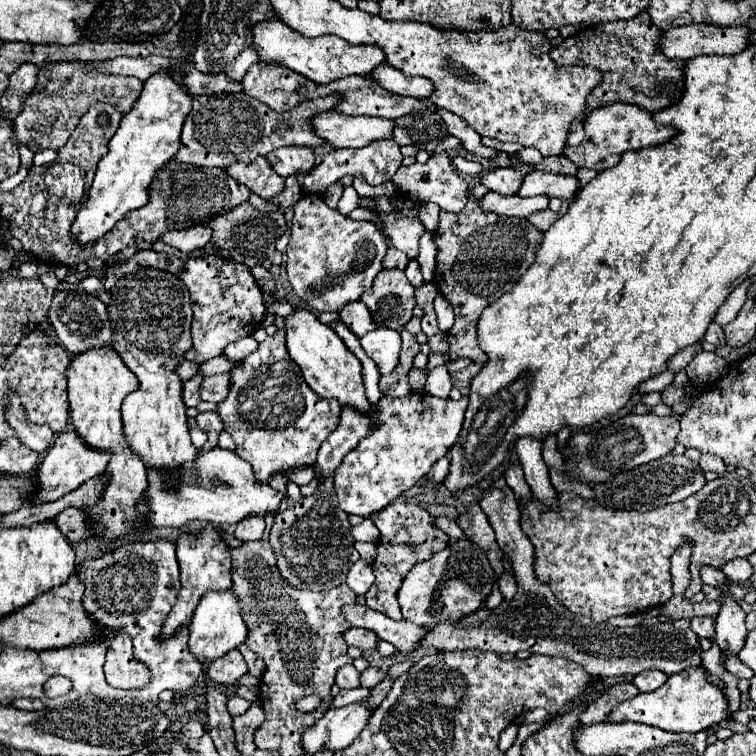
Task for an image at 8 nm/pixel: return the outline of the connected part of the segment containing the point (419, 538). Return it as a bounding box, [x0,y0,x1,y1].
[367,499,449,621]

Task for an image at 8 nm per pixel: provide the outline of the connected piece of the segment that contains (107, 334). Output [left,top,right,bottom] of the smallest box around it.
[49,291,113,357]

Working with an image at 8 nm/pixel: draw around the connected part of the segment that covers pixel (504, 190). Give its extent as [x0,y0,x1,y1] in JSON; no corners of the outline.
[481,167,523,195]

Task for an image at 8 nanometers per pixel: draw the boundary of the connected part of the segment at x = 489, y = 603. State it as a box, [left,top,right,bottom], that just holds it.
[485,578,503,610]

